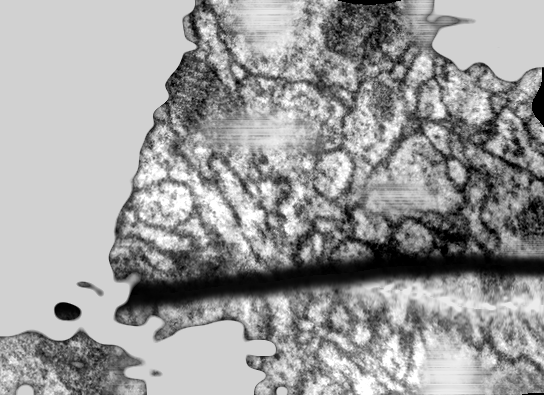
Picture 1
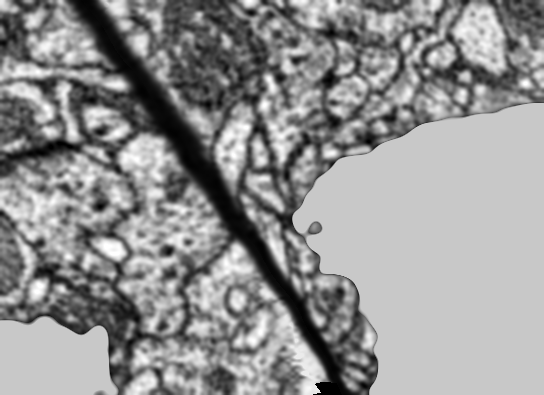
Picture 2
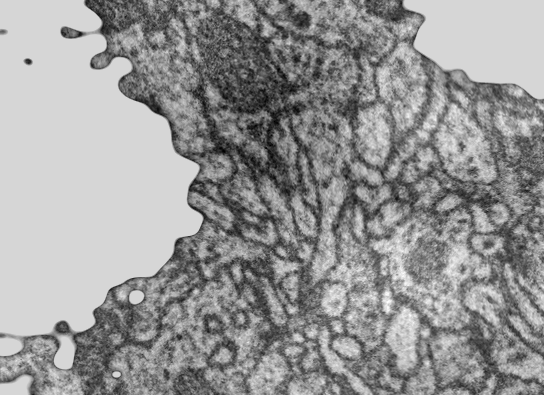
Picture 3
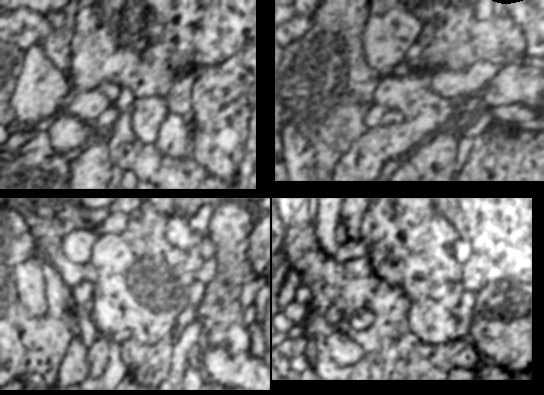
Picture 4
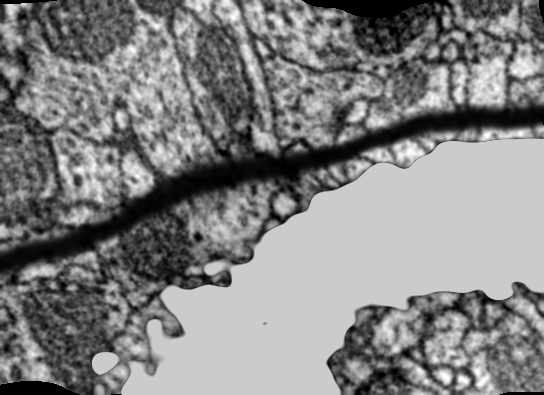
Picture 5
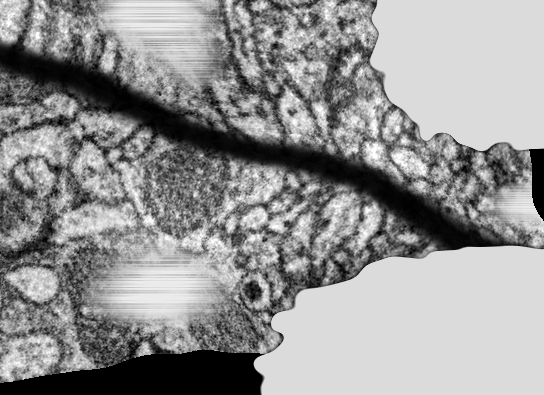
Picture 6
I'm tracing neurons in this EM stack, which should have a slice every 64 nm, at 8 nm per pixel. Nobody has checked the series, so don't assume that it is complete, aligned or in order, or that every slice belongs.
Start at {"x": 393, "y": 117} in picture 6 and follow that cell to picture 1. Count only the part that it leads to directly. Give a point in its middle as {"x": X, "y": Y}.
{"x": 374, "y": 201}

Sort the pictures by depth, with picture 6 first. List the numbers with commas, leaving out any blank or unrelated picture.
6, 5, 1, 3, 2, 4

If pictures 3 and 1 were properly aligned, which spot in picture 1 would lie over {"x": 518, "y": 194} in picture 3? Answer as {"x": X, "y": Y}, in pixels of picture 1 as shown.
{"x": 485, "y": 224}

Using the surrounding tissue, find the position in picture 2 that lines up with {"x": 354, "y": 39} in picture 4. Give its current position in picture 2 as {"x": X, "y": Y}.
{"x": 158, "y": 17}

